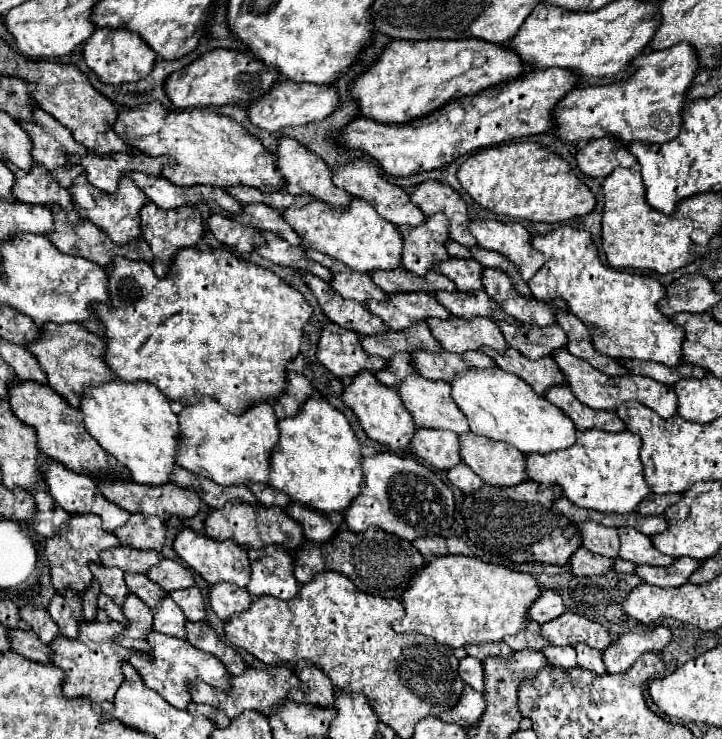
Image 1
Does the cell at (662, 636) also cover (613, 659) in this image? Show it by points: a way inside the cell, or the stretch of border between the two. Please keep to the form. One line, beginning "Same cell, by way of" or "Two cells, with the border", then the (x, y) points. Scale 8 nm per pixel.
Same cell, by way of (613, 656)

